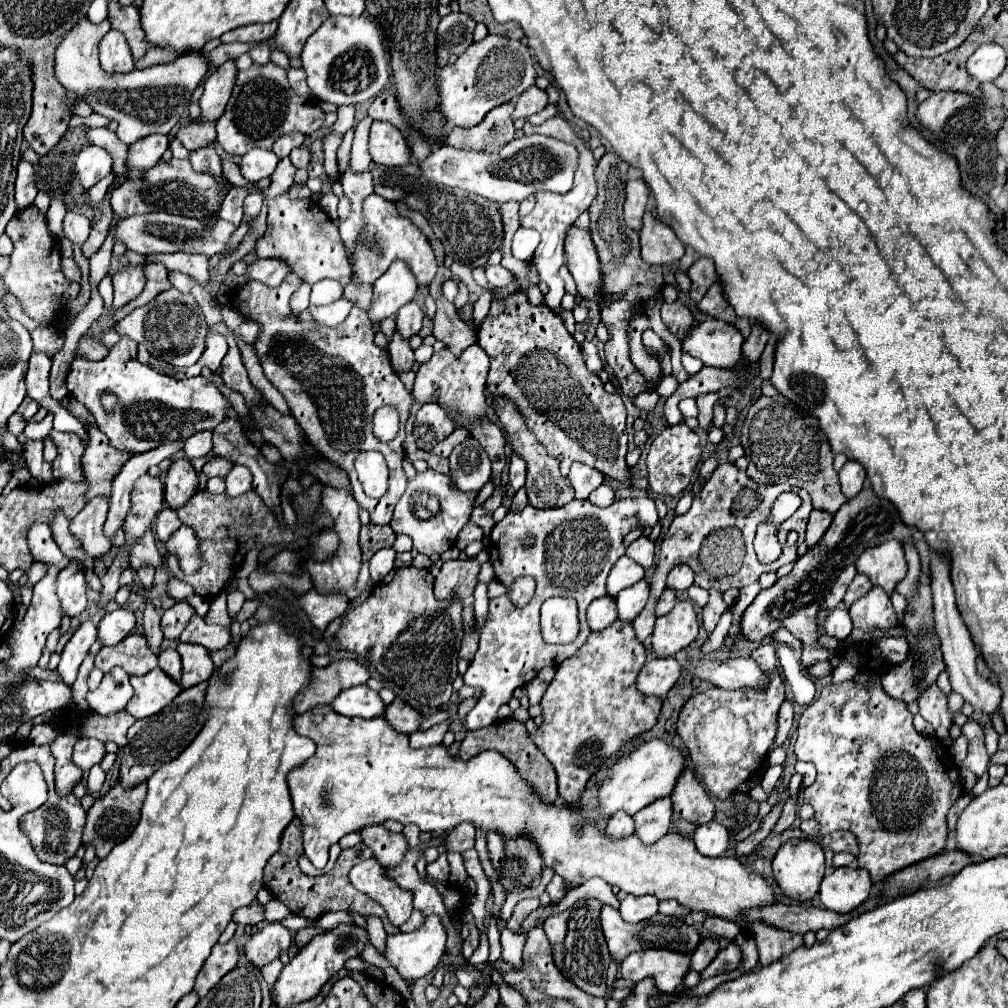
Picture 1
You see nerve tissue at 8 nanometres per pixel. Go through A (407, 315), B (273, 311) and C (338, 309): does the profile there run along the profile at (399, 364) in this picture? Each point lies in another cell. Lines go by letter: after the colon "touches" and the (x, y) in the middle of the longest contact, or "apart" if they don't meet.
A: touches (401, 336)
B: touches (390, 362)
C: apart

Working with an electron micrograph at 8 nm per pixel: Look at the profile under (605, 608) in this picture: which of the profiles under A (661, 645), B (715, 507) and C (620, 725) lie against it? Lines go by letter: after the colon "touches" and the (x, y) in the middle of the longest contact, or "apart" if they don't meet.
A: apart
B: apart
C: touches (605, 627)

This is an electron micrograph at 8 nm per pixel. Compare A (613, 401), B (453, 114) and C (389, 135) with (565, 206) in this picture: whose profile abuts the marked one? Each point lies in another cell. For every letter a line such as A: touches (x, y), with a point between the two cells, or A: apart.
A: touches (551, 308)
B: apart
C: apart

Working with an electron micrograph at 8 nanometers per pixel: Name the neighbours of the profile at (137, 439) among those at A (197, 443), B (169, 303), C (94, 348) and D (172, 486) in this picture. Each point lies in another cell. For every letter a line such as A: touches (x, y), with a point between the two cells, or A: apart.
A: touches (198, 431)
B: touches (131, 338)
C: touches (93, 359)
D: apart

